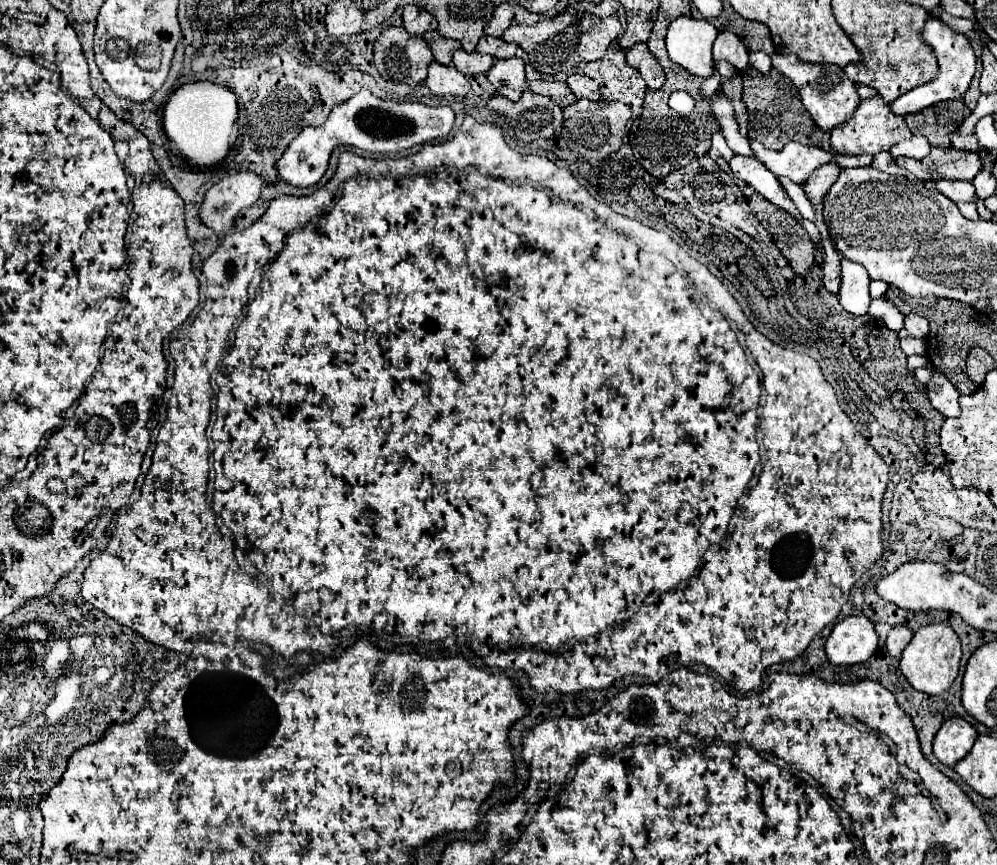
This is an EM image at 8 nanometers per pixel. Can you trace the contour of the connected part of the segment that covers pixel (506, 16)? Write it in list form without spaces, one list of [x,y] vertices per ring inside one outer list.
[[[502,2],[496,12],[492,14],[490,22],[486,24],[484,32],[490,34],[490,36],[502,36],[504,30],[512,24],[512,18],[514,18],[514,12],[512,12],[512,6],[508,2]]]

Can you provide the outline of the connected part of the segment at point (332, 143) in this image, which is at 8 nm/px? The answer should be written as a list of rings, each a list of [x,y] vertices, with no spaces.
[[[360,90],[344,104],[338,104],[332,108],[328,120],[320,126],[306,126],[300,130],[300,134],[290,142],[290,146],[284,150],[280,160],[276,162],[278,176],[286,180],[288,184],[296,184],[300,188],[316,184],[326,168],[330,154],[336,146],[348,144],[354,148],[362,148],[368,152],[388,154],[388,152],[402,152],[416,144],[426,144],[438,138],[448,136],[454,124],[454,112],[448,106],[430,108],[420,102],[390,102],[376,98],[368,90]]]

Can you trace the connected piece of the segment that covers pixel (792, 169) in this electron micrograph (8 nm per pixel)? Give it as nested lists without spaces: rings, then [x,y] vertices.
[[[752,140],[756,158],[766,164],[766,168],[776,176],[786,176],[792,182],[804,182],[818,166],[836,160],[834,154],[818,148],[804,146],[798,142],[788,142],[780,152],[764,148],[764,144]]]

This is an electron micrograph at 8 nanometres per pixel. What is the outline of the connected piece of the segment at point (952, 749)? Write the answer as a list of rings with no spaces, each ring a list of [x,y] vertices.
[[[948,718],[936,732],[934,754],[942,764],[954,766],[972,750],[976,736],[978,734],[970,722],[962,718]]]

